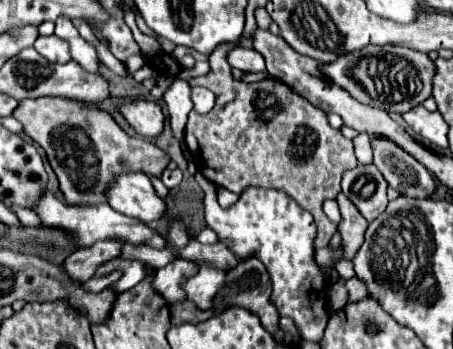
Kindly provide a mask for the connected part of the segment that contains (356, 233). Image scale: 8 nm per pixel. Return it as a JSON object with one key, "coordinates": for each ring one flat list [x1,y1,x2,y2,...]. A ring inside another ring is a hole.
{"coordinates":[[338,193,336,201,338,201,340,213,342,213,342,221,338,225,338,233,342,237,342,243,340,243,342,257,348,259,348,261,352,261,354,255,356,255,356,251,362,245,368,221,360,215,360,211,356,211,354,203,344,193]]}

